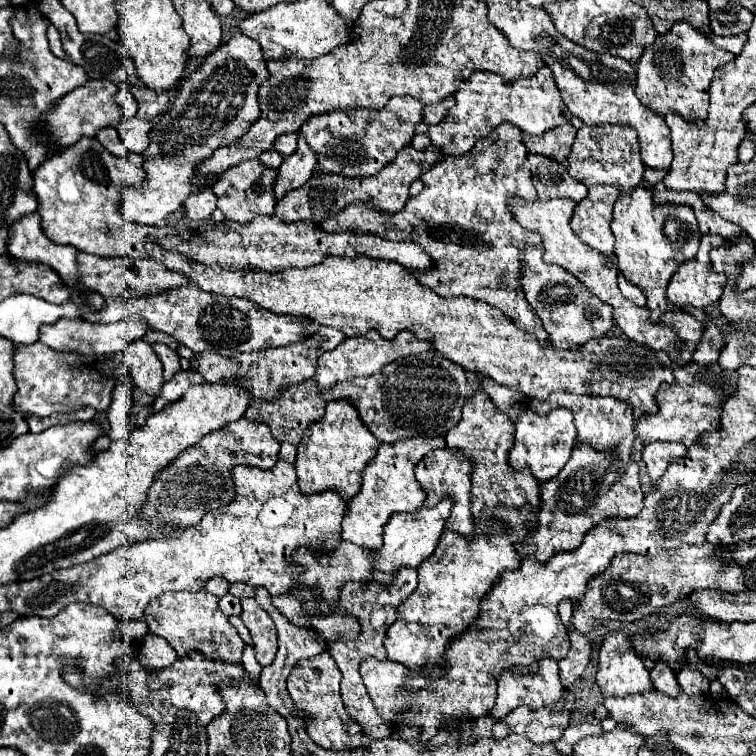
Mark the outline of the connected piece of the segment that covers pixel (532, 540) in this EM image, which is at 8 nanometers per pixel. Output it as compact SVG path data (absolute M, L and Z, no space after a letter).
M575 443L569 463L563 471L543 483L541 487L541 511L539 525L533 535L525 541L515 543L515 549L525 555L535 555L541 561L547 561L553 553L571 551L581 545L587 529L603 519L615 517L633 517L643 509L643 491L639 483L639 469L627 467L621 475L613 465L615 451L595 451L587 443Z

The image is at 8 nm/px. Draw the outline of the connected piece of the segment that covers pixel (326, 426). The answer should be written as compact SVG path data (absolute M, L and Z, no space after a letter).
M349 399L331 401L325 407L325 415L315 421L307 435L299 443L299 453L295 461L299 487L303 493L321 493L327 489L339 491L347 501L359 493L361 473L367 463L377 455L379 441L359 419L359 411Z

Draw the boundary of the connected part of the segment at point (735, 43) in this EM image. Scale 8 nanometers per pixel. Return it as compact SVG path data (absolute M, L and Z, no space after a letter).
M711 33L711 41L713 41L717 47L727 49L727 51L731 51L733 55L739 55L741 49L743 49L743 45L747 43L747 33L735 35L735 37L719 37L719 35L713 35L713 33Z

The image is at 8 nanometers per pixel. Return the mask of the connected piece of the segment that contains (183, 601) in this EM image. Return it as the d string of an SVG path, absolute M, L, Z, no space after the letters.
M207 591L197 593L167 593L153 599L145 609L145 623L153 635L167 639L175 653L183 659L191 651L199 651L209 659L223 659L227 663L241 663L245 643L237 629L219 609L219 599Z

